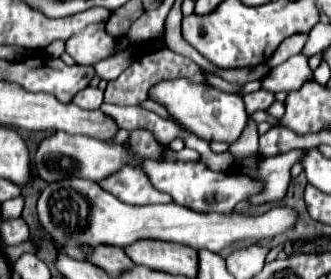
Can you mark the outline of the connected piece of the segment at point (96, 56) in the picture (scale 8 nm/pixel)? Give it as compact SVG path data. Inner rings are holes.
M96 22L66 40L66 52L76 64L94 66L96 62L116 54L116 38L106 32L106 22Z

